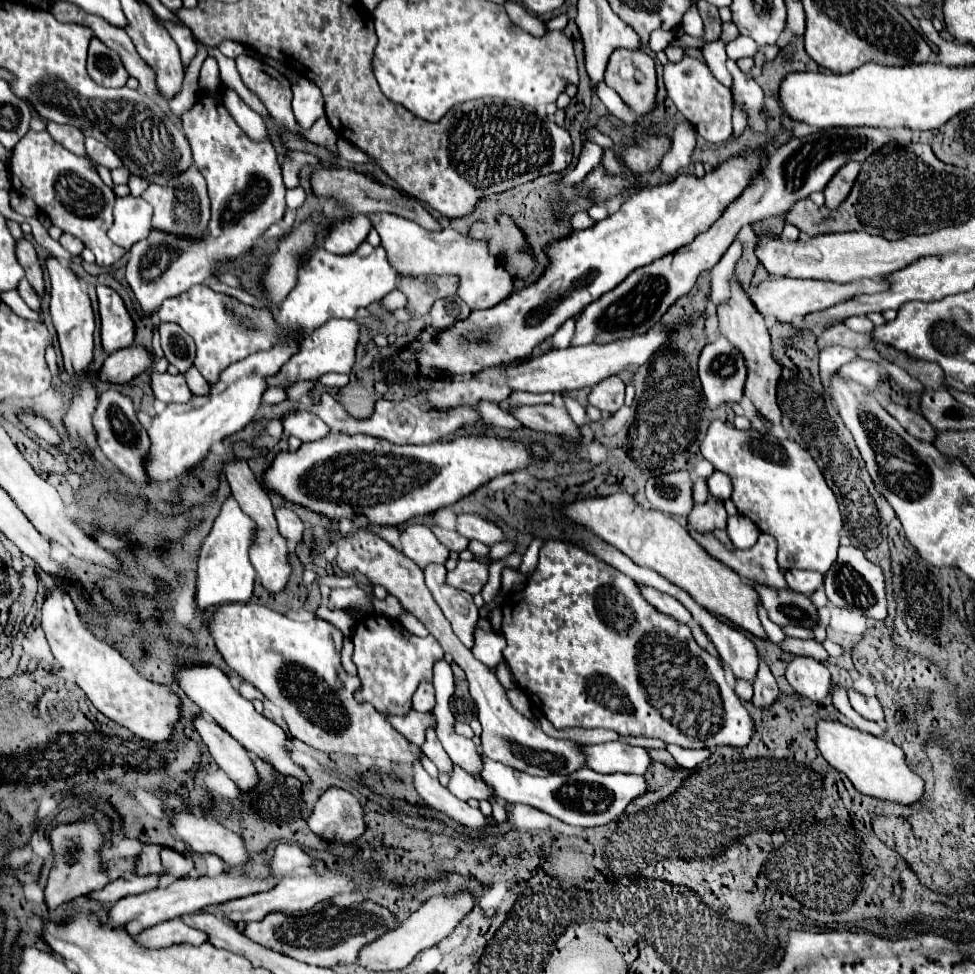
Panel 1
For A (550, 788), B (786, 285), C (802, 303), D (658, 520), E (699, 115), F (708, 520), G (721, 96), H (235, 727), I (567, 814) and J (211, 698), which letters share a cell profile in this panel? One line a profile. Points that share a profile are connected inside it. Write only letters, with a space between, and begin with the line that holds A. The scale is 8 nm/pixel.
A I
B C
D
E G
F
H J

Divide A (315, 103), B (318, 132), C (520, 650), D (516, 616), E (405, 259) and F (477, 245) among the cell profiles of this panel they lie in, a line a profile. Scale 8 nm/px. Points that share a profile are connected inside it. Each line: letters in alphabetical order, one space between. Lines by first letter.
A
B
C D
E F

